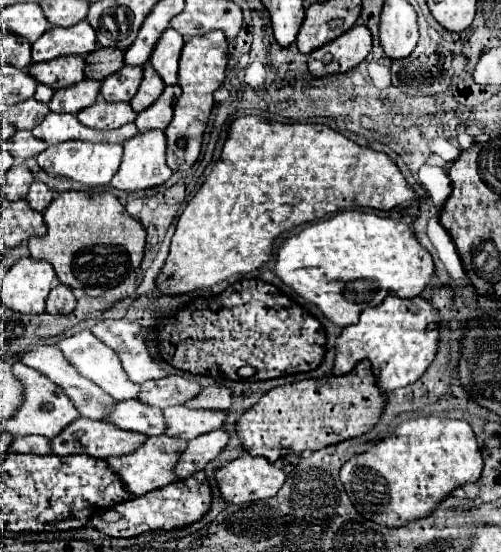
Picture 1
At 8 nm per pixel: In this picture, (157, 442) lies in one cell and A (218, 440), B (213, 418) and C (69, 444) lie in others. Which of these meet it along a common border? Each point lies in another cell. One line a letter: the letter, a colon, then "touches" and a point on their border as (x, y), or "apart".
A: touches (176, 460)
B: touches (175, 437)
C: touches (127, 451)

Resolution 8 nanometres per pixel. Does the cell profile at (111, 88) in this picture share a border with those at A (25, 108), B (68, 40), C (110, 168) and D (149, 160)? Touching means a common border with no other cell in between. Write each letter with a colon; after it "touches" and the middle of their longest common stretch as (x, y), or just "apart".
A: apart
B: apart
C: apart
D: apart

